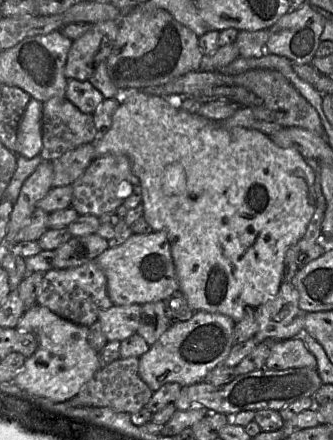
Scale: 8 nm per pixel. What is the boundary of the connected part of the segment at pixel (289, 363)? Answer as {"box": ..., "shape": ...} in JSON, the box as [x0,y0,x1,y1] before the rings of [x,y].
{"box":[264,337,317,370],"shape":[[[299,337],[277,340],[271,347],[264,368],[284,370],[288,368],[317,368],[317,360]]]}

